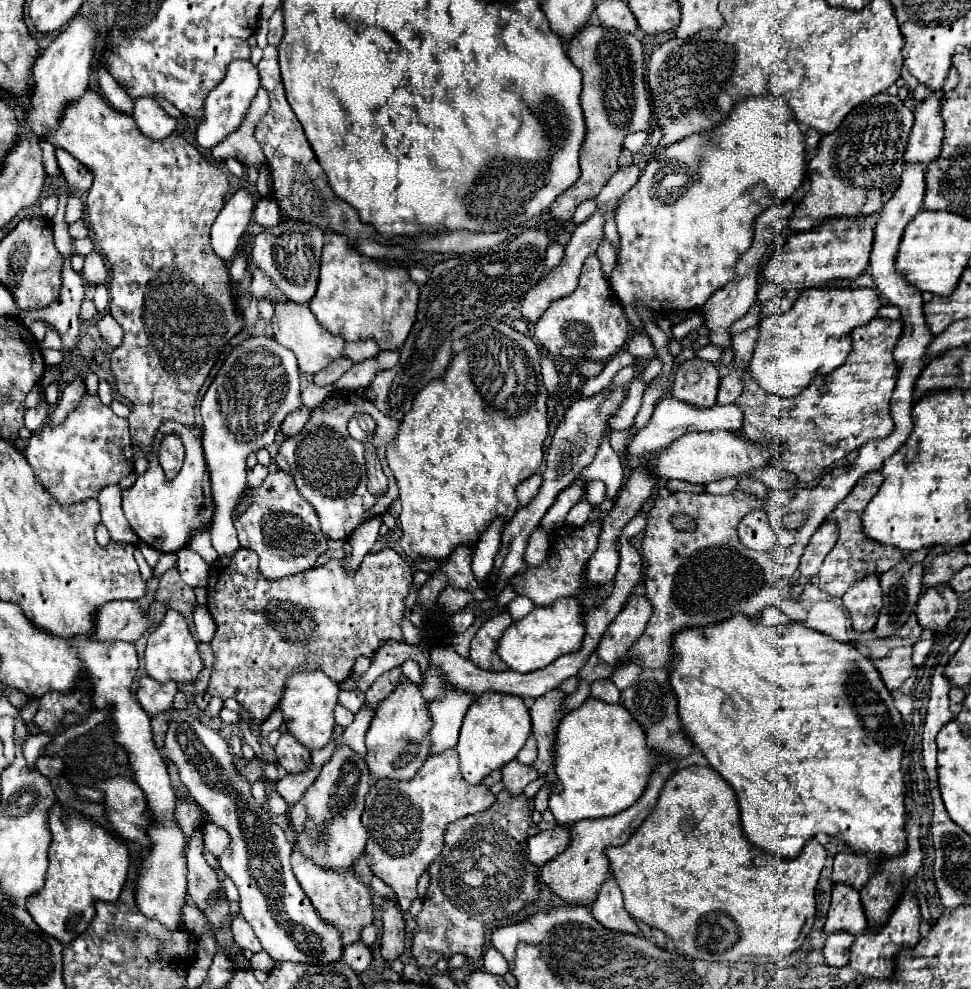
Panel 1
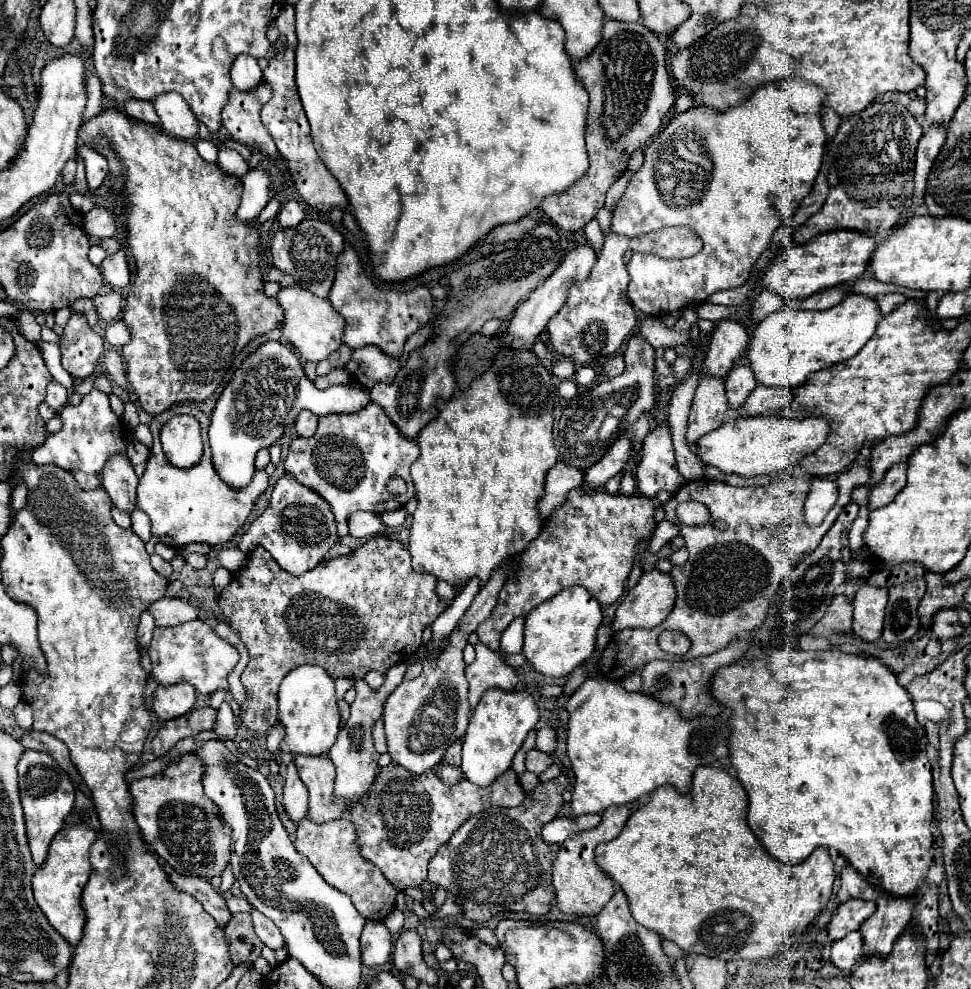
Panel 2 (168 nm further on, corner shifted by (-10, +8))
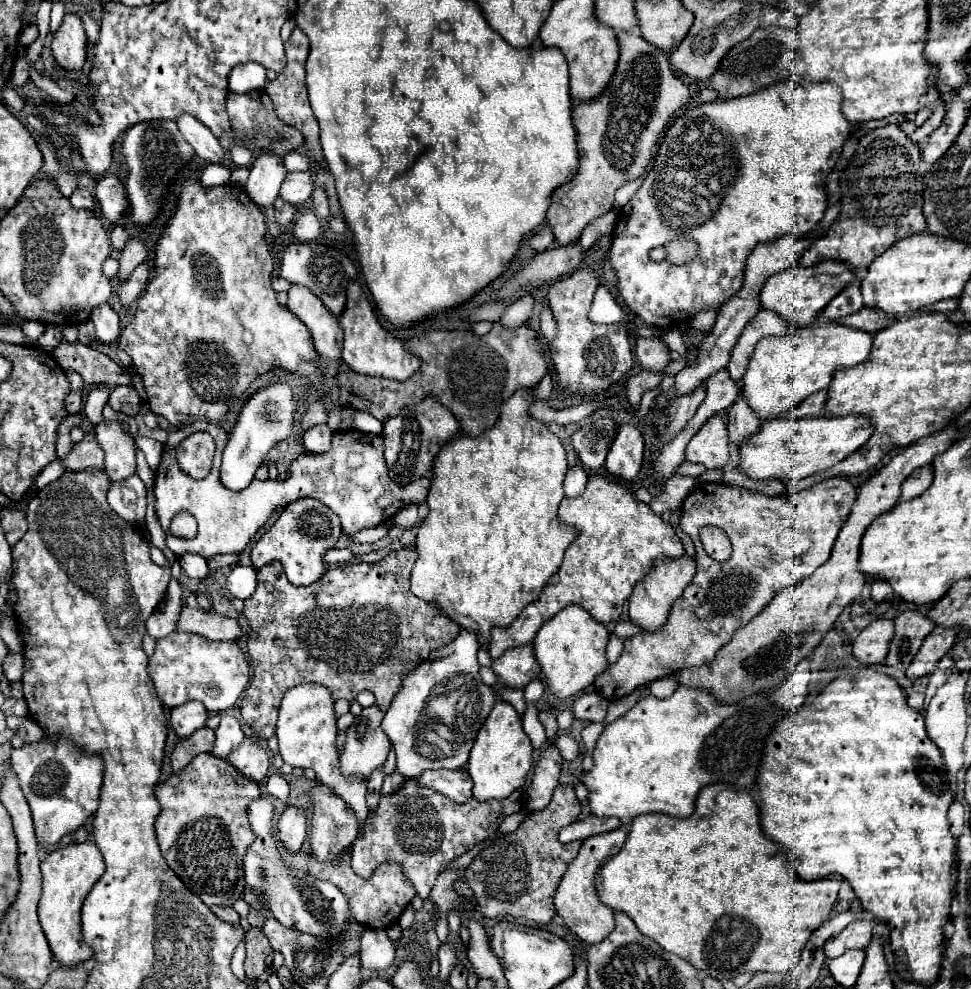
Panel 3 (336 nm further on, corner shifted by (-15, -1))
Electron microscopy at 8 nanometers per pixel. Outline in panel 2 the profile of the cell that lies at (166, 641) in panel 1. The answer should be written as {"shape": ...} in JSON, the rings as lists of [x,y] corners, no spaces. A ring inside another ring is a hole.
{"shape":[[[201,619],[177,625],[155,629],[153,641],[149,647],[149,657],[153,663],[151,675],[159,685],[175,685],[175,683],[191,683],[199,693],[209,695],[217,689],[227,689],[227,675],[239,661],[239,653],[223,639],[215,635],[215,631],[203,623]]]}

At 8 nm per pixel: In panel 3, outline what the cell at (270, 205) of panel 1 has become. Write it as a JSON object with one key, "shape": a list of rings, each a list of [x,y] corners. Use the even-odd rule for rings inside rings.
{"shape":[[[312,212],[298,216],[296,222],[294,222],[294,226],[292,226],[292,234],[294,234],[300,242],[304,242],[304,244],[318,240],[320,232],[322,232],[320,220],[318,220]]]}

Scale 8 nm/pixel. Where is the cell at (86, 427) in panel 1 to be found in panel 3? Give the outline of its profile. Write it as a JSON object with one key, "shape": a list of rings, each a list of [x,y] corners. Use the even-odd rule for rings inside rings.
{"shape":[[[86,434],[86,438],[74,446],[74,450],[62,458],[68,470],[84,470],[84,468],[104,468],[104,450],[96,442],[94,434]]]}

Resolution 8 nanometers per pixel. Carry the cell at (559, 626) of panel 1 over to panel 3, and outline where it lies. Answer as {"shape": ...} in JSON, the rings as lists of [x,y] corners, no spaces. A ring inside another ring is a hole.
{"shape":[[[572,604],[548,622],[544,622],[534,638],[534,652],[536,660],[542,666],[542,674],[550,692],[558,698],[570,698],[586,686],[594,684],[596,676],[610,666],[606,658],[606,644],[606,626],[590,618],[590,614],[586,614],[586,610],[582,610],[580,606]]]}

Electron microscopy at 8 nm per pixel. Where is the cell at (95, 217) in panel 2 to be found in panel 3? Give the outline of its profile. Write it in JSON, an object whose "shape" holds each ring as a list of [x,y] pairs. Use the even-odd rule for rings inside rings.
{"shape":[[[114,226],[110,230],[110,242],[112,242],[114,250],[124,250],[128,238],[130,238],[130,234],[128,234],[128,230],[124,226]]]}

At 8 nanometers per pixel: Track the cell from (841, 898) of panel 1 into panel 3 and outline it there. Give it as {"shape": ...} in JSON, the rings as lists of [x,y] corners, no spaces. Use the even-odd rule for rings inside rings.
{"shape":[[[856,920],[850,922],[840,934],[836,934],[834,938],[830,938],[824,946],[824,954],[828,958],[836,958],[842,956],[846,950],[858,948],[864,950],[868,946],[868,940],[872,940],[872,928],[874,928],[874,920]]]}

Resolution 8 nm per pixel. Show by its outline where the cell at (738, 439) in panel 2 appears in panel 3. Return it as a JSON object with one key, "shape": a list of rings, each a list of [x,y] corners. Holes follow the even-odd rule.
{"shape":[[[866,414],[846,416],[814,416],[814,418],[776,418],[762,422],[760,432],[750,436],[740,448],[740,470],[754,480],[776,478],[782,482],[802,480],[826,470],[852,452],[860,450],[872,436],[872,420]]]}

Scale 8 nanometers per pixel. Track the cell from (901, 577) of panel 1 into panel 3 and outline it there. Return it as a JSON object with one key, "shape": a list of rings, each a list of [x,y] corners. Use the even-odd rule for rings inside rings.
{"shape":[[[912,610],[900,612],[894,624],[896,624],[896,634],[884,664],[906,670],[912,658],[916,656],[916,652],[920,650],[924,638],[932,632],[934,624],[920,612],[912,612]]]}

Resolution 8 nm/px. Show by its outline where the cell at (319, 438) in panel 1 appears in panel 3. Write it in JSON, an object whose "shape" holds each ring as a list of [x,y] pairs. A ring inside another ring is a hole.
{"shape":[[[194,422],[190,426],[184,426],[168,436],[168,442],[164,446],[162,462],[156,470],[156,486],[154,494],[158,492],[158,520],[162,524],[162,530],[166,532],[166,546],[176,554],[182,556],[186,552],[196,552],[210,560],[218,554],[240,554],[248,542],[254,538],[254,534],[264,526],[264,522],[278,510],[284,508],[300,498],[316,498],[324,502],[334,514],[338,514],[342,522],[342,530],[350,536],[364,528],[374,528],[382,524],[384,520],[392,518],[398,510],[402,510],[408,504],[420,504],[426,500],[430,480],[419,478],[408,486],[396,486],[388,478],[388,468],[384,462],[384,446],[382,436],[376,434],[364,434],[358,430],[342,432],[334,436],[332,448],[326,454],[300,454],[292,466],[292,476],[286,482],[274,482],[274,480],[252,480],[252,486],[248,486],[242,492],[232,492],[222,486],[218,468],[220,468],[220,452],[224,450],[228,442],[228,432],[212,422]],[[194,432],[208,432],[216,442],[216,454],[212,462],[212,470],[204,480],[188,478],[188,474],[180,472],[180,466],[176,462],[176,446]],[[178,512],[190,512],[198,520],[198,534],[194,540],[186,538],[174,538],[170,534],[170,520]]]}

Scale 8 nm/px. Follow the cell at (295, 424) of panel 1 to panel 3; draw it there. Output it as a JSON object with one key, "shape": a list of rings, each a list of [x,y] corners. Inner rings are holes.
{"shape":[[[318,424],[304,434],[304,448],[310,454],[324,454],[332,446],[334,432],[326,424]]]}

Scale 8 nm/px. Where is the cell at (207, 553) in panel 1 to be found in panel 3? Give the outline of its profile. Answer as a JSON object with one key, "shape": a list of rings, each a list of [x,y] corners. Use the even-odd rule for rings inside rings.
{"shape":[[[238,564],[228,576],[228,590],[240,600],[250,598],[256,590],[256,570],[252,566]]]}

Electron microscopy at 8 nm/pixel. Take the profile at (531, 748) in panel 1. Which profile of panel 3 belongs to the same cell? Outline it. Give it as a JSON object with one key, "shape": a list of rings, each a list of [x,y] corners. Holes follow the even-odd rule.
{"shape":[[[558,736],[554,744],[560,748],[562,758],[568,760],[568,762],[572,762],[572,760],[580,754],[580,746],[578,746],[578,742],[576,742],[574,738],[570,738],[570,736]]]}

